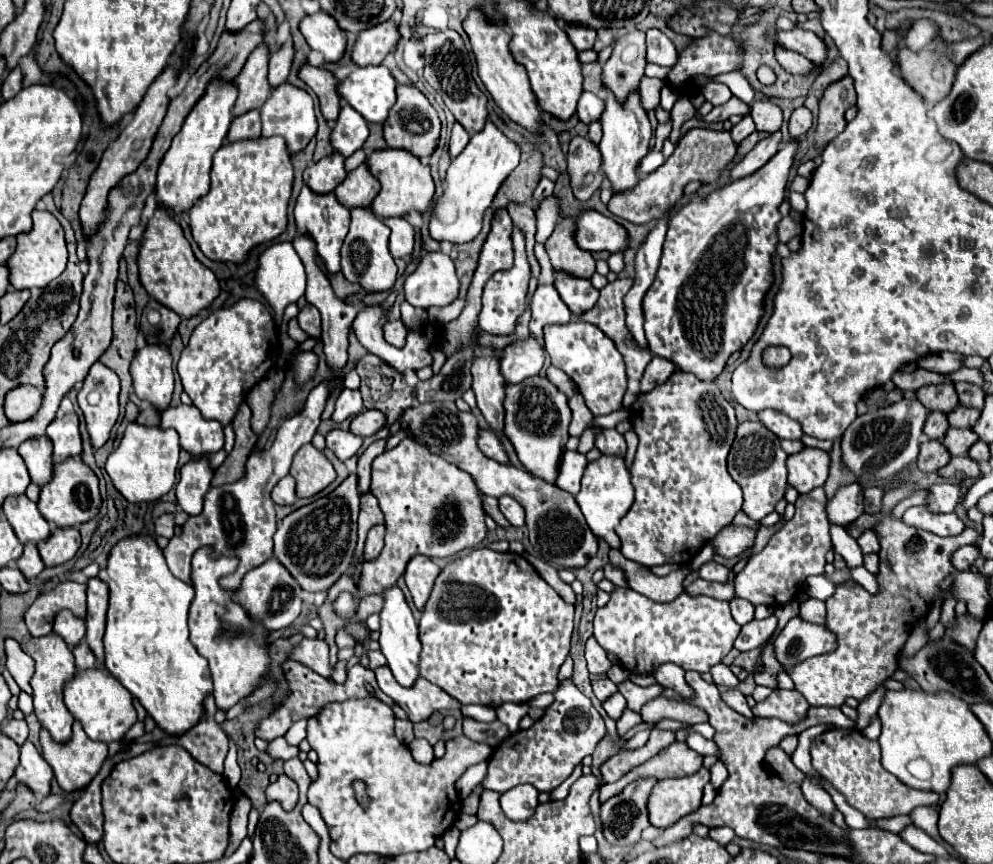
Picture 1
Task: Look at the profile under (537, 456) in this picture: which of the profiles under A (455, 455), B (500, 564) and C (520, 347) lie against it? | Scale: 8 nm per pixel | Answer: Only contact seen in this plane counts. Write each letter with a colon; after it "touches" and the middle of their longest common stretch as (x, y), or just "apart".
A: touches (539, 477)
B: apart
C: touches (522, 379)

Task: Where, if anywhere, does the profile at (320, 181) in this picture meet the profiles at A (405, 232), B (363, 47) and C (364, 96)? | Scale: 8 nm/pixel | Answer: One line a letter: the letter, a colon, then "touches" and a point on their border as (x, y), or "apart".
A: apart
B: apart
C: apart

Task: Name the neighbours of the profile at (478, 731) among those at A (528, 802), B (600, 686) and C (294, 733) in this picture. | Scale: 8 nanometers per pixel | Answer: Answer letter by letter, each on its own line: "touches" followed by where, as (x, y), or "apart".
A: apart
B: apart
C: apart

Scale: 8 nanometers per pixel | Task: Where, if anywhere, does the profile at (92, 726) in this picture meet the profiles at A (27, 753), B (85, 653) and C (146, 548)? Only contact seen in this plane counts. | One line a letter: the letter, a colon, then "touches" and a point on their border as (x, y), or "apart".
A: apart
B: touches (87, 668)
C: touches (119, 681)

